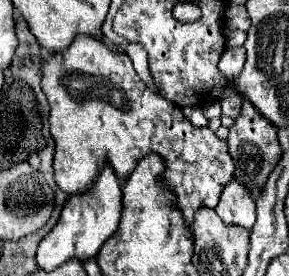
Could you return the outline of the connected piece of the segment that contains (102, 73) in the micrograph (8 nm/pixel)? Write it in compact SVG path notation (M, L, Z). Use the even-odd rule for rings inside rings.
M75 37L73 45L59 55L47 55L43 59L43 79L47 101L51 105L51 135L55 139L55 183L67 195L85 193L99 177L105 165L113 167L119 179L127 179L135 165L149 153L155 153L165 163L163 181L175 195L175 207L181 211L185 225L193 223L193 215L199 207L215 209L223 187L233 179L233 159L229 157L227 141L221 141L209 127L193 127L181 113L181 109L157 93L149 91L133 69L129 57L119 57L109 51L103 41L93 37Z

